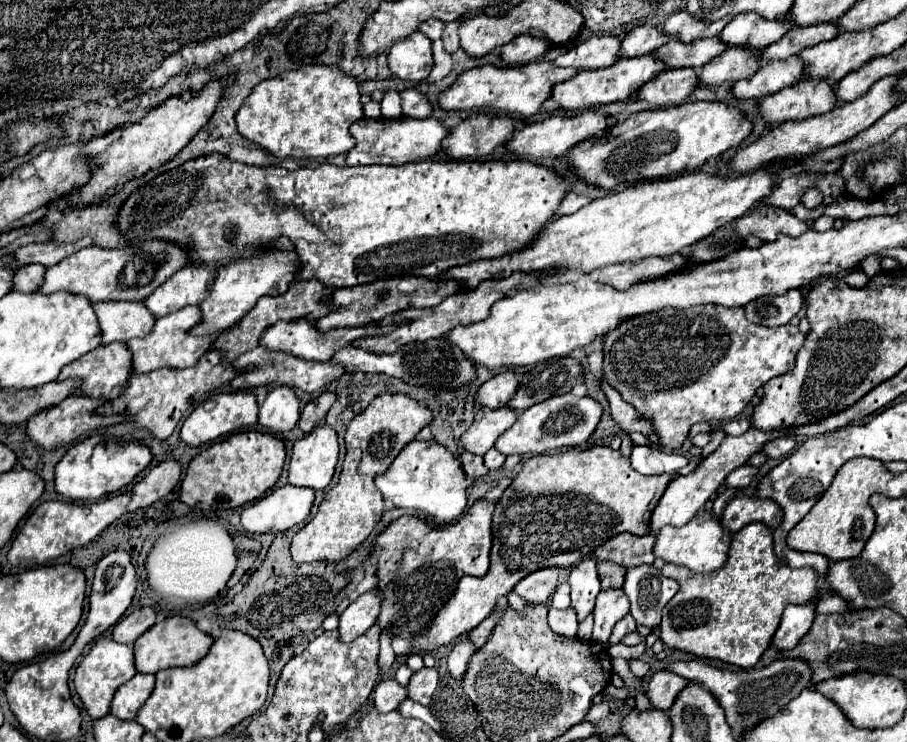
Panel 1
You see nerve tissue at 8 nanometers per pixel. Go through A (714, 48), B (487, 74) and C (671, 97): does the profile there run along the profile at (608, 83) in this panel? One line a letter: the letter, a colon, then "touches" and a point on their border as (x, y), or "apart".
A: touches (660, 59)
B: touches (562, 81)
C: touches (650, 80)

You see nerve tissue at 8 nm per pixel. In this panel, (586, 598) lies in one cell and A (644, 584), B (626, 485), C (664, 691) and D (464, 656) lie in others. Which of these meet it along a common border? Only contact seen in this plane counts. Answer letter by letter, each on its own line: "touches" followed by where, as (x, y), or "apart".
A: apart
B: touches (582, 559)
C: apart
D: apart

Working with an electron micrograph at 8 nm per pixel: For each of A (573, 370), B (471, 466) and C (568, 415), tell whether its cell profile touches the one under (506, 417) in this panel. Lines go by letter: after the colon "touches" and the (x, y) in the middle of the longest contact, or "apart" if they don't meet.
A: touches (512, 408)
B: touches (471, 453)
C: touches (506, 430)

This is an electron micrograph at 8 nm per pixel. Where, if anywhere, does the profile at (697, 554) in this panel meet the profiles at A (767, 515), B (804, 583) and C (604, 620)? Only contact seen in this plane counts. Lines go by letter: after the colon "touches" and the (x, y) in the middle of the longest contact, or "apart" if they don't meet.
A: touches (724, 526)
B: touches (704, 572)
C: apart

